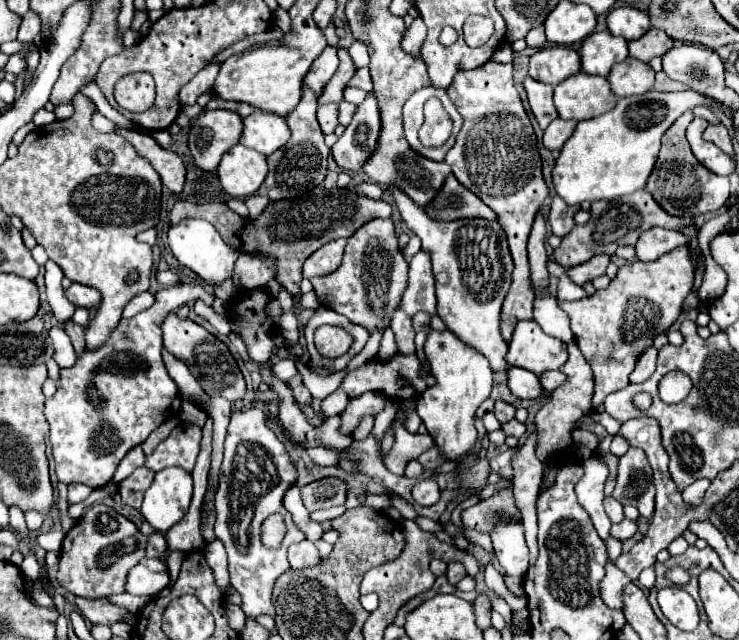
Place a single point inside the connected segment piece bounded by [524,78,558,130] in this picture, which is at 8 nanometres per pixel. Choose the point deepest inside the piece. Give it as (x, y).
(539, 95)

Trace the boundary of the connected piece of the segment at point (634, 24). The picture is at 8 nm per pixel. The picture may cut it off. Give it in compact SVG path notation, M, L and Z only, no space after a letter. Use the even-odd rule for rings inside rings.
M630 6L616 8L608 14L608 30L614 36L636 40L636 38L642 38L650 30L650 18L646 12L630 8Z

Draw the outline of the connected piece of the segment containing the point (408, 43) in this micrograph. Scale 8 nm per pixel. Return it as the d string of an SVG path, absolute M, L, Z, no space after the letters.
M416 18L414 24L410 26L410 30L406 32L404 40L402 40L402 48L404 48L410 56L414 56L414 58L422 58L422 56L420 56L420 48L422 48L424 38L426 38L426 26L424 26L422 18Z

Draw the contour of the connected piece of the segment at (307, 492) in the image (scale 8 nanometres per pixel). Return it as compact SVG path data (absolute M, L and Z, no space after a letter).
M336 478L316 480L302 488L302 500L310 512L342 506L346 502L346 484Z

